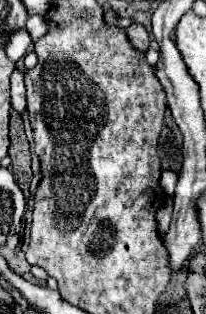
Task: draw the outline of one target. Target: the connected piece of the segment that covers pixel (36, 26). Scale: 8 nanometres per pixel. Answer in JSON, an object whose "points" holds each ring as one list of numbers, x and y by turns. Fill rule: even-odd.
{"points":[[29,16,29,20,27,20,27,30,29,30,29,34,31,34,33,40,39,40,39,38,47,32,45,18,43,18,43,16]]}

